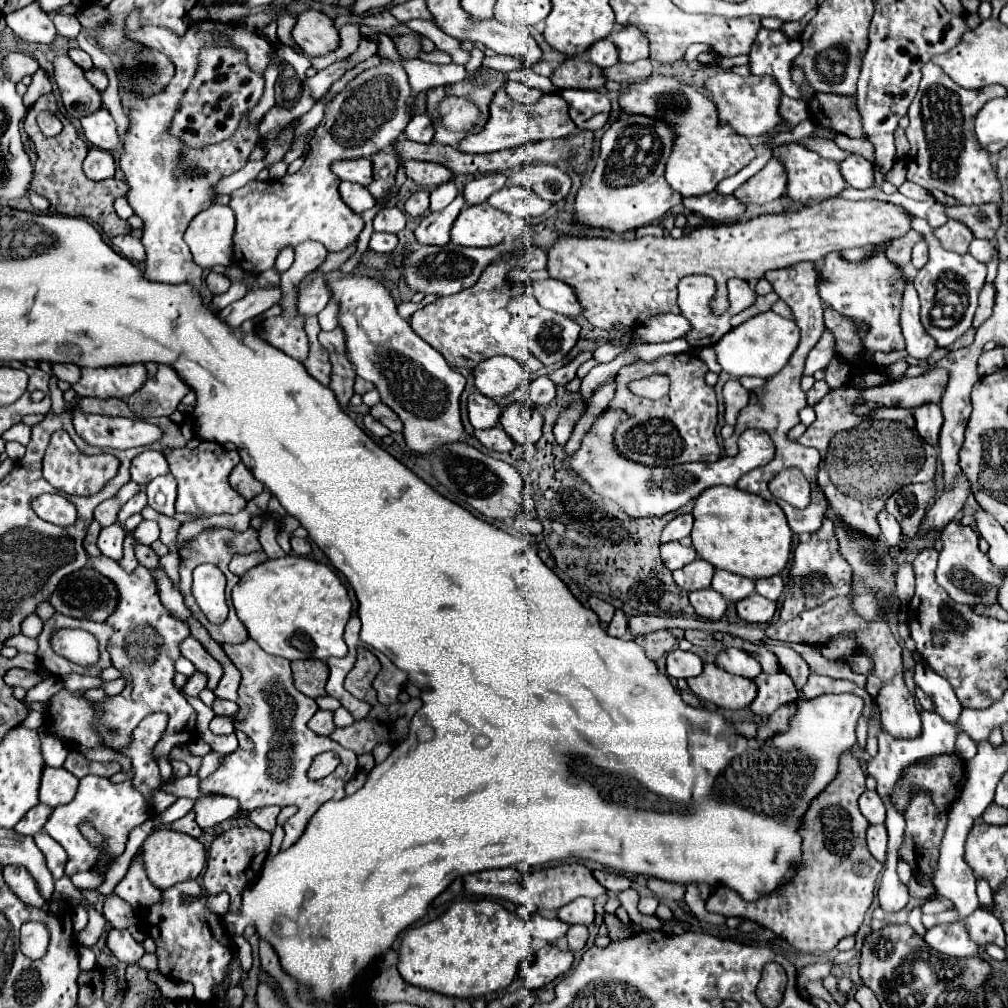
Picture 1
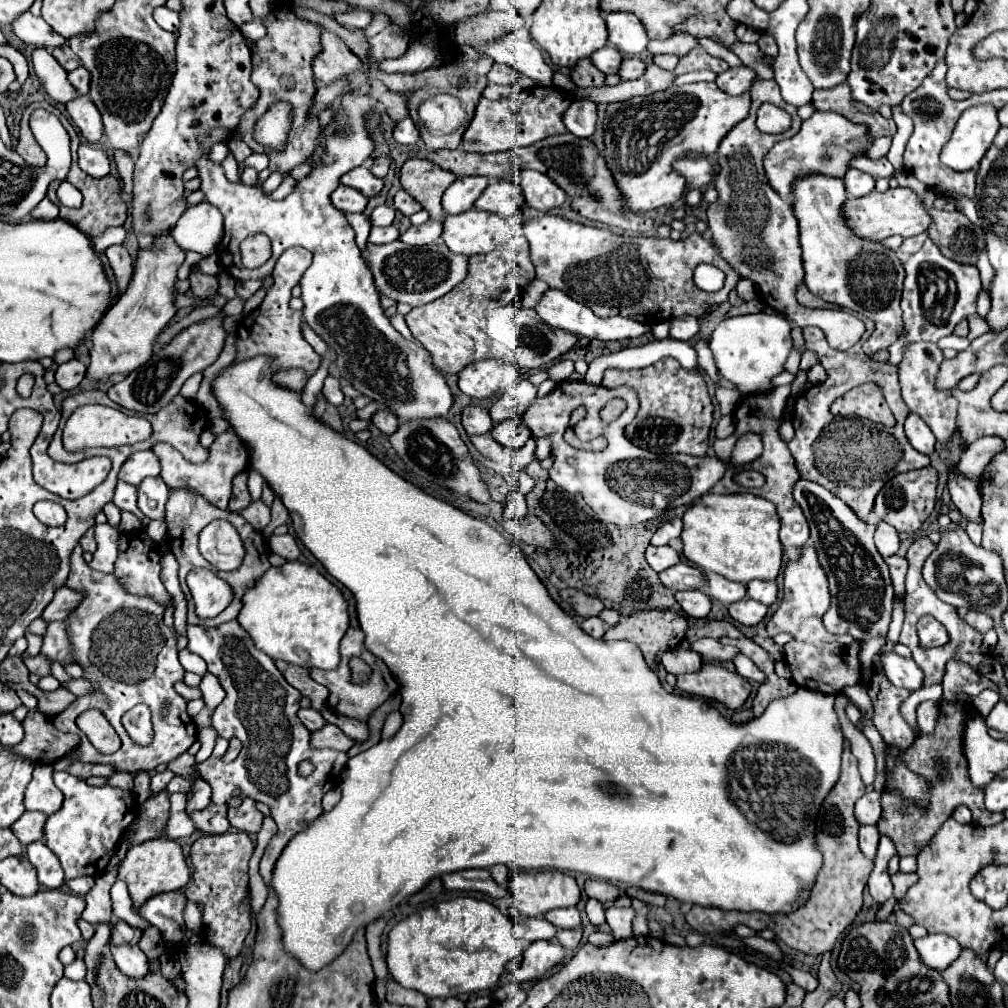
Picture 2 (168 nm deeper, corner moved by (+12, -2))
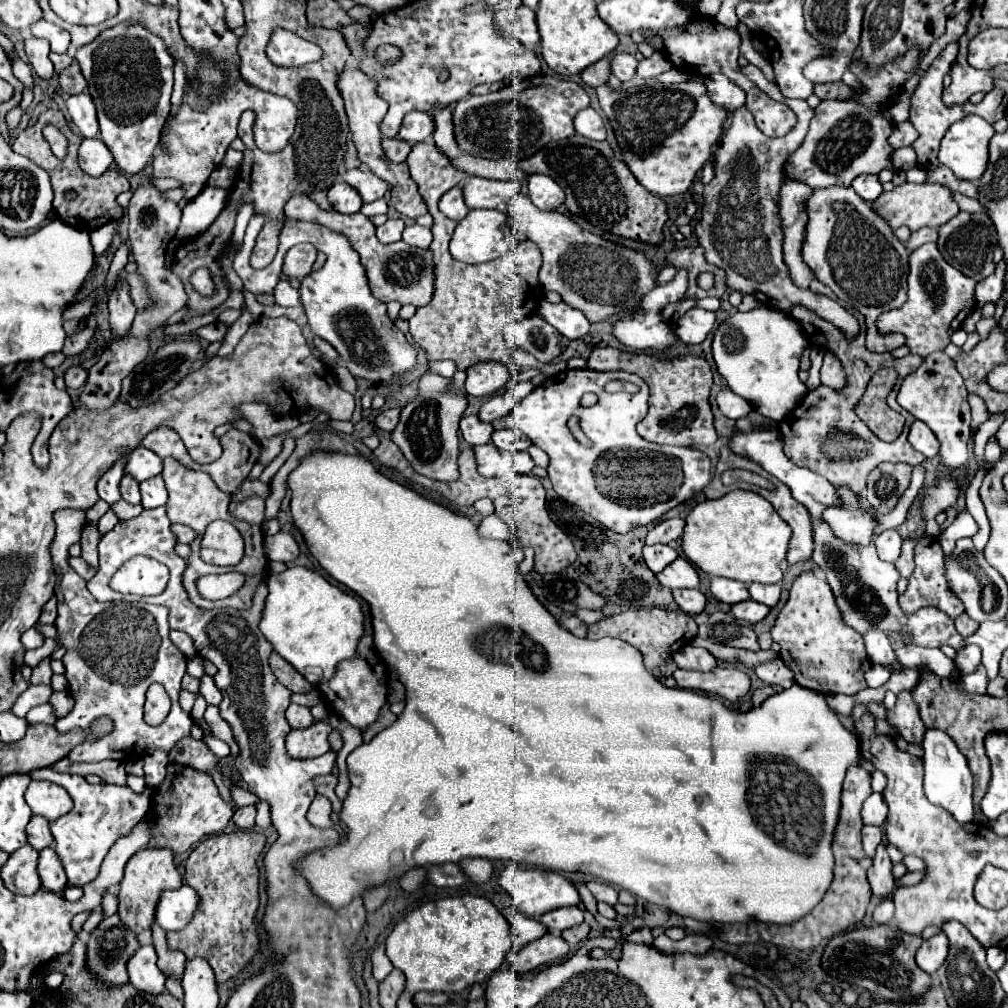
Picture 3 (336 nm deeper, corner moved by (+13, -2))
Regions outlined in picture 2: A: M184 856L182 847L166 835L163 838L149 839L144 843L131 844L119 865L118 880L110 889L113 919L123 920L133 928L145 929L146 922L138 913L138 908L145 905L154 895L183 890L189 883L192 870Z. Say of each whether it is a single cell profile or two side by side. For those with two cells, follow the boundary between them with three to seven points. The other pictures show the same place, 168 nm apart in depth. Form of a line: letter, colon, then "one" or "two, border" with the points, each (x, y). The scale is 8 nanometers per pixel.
A: two, border (118, 879), (126, 886), (132, 907), (137, 912)

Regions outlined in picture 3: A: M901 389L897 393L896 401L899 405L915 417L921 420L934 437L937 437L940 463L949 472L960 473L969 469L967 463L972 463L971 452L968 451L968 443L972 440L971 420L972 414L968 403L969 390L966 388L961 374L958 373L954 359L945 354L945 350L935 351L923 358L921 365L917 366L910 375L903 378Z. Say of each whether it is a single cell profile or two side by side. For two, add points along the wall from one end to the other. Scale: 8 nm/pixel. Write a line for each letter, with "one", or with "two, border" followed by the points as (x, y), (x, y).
A: one

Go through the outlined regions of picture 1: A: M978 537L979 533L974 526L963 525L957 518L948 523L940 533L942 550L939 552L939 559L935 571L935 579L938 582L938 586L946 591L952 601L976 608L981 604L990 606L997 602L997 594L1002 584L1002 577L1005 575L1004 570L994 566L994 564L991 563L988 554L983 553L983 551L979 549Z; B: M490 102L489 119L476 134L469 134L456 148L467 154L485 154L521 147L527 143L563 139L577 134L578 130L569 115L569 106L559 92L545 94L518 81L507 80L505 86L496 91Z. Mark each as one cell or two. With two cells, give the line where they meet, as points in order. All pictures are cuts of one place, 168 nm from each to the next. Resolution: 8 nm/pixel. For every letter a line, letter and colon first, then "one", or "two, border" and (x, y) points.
A: one
B: two, border (504, 87), (505, 92), (511, 98), (525, 104), (531, 104), (545, 94)

